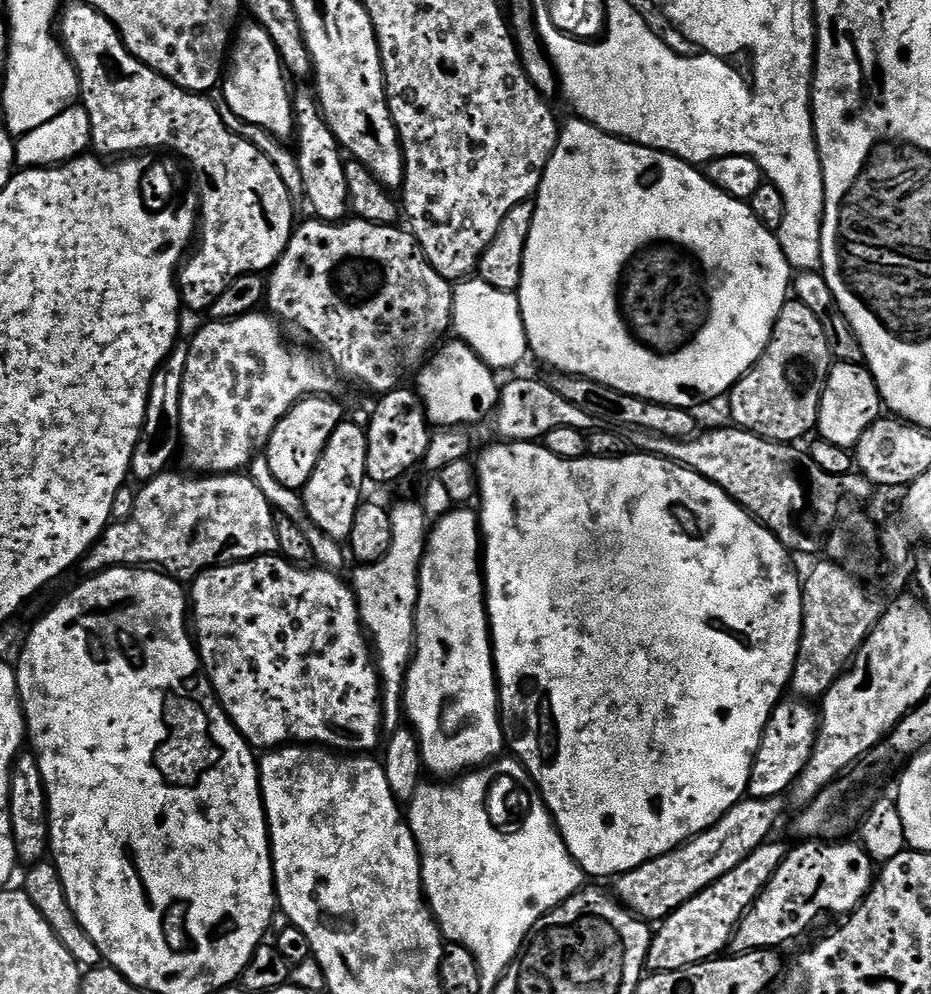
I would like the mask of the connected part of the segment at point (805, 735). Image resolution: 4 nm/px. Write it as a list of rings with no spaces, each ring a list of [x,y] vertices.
[[[803,698],[788,699],[781,699],[768,720],[748,783],[747,795],[751,799],[765,800],[771,796],[783,797],[810,762],[810,754],[816,745],[816,737],[821,731],[817,709]]]

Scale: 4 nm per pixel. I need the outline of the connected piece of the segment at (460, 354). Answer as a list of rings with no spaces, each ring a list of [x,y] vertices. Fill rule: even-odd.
[[[459,338],[441,343],[427,357],[426,363],[419,369],[415,391],[424,404],[429,425],[436,428],[459,428],[473,426],[479,420],[493,415],[500,402],[501,385],[496,385],[497,373],[482,360],[474,349]]]

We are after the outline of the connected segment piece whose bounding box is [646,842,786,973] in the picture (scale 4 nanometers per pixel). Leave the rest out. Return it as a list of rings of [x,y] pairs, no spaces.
[[[766,842],[758,846],[758,850],[738,862],[738,866],[730,870],[730,874],[722,874],[718,882],[706,886],[706,890],[694,894],[694,898],[659,921],[648,951],[646,968],[649,973],[682,970],[696,963],[715,960],[731,945],[740,919],[750,910],[752,903],[762,894],[762,890],[770,882],[770,878],[774,878],[778,866],[784,861],[786,848],[772,843]]]

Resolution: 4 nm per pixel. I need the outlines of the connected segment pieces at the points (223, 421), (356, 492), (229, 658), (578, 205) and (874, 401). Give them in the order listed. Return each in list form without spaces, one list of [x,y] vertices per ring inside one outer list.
[[[253,310],[249,312],[247,315],[244,316],[238,316],[234,317],[230,320],[212,320],[211,322],[208,322],[208,325],[205,326],[205,328],[200,328],[196,332],[196,337],[193,338],[193,340],[190,340],[190,343],[188,344],[188,357],[186,358],[186,374],[184,375],[184,381],[182,382],[182,410],[180,411],[180,435],[178,444],[179,447],[182,449],[182,456],[184,452],[184,460],[186,463],[189,464],[191,471],[196,474],[236,474],[239,473],[241,470],[247,469],[244,468],[247,466],[248,463],[252,460],[252,455],[255,454],[256,451],[263,449],[265,445],[268,443],[268,439],[270,438],[270,434],[274,430],[274,426],[277,422],[279,422],[282,417],[285,416],[289,410],[291,410],[295,404],[299,400],[305,400],[307,396],[332,396],[333,393],[335,393],[336,388],[336,380],[338,381],[338,376],[335,371],[315,351],[307,352],[304,348],[291,348],[290,345],[287,344],[286,341],[284,341],[284,332],[285,329],[281,327],[279,323],[271,315],[265,314],[263,311],[260,310]]]
[[[352,418],[345,419],[334,430],[334,434],[330,434],[330,442],[326,442],[326,450],[322,450],[322,458],[318,458],[318,466],[314,466],[314,474],[310,474],[310,482],[306,482],[302,490],[304,512],[309,522],[332,540],[347,541],[354,526],[354,514],[361,506],[360,495],[368,480],[367,445],[367,431],[361,425],[359,428]]]
[[[279,554],[256,556],[253,560],[239,560],[236,564],[221,564],[208,568],[190,584],[190,616],[194,621],[194,643],[200,654],[204,672],[216,692],[216,698],[224,707],[224,713],[232,719],[232,725],[244,735],[256,750],[275,750],[289,744],[323,746],[341,754],[372,754],[381,747],[384,705],[380,673],[376,671],[374,649],[360,622],[360,608],[356,605],[356,593],[349,581],[324,568],[301,566],[285,560]]]
[[[572,118],[560,129],[556,149],[540,179],[534,203],[534,222],[530,226],[530,238],[526,238],[518,295],[529,353],[533,357],[536,355],[546,367],[553,368],[553,373],[580,376],[584,380],[610,386],[622,394],[696,410],[707,400],[716,400],[720,395],[723,397],[731,393],[732,387],[758,362],[758,358],[762,358],[774,334],[778,314],[790,299],[794,269],[782,250],[779,235],[759,221],[748,202],[718,190],[718,186],[714,186],[714,182],[710,182],[697,165],[680,160],[669,152],[631,144],[621,136],[612,136],[593,124]]]
[[[833,363],[822,390],[822,402],[818,410],[816,432],[819,439],[834,442],[834,446],[855,449],[858,438],[862,438],[862,433],[870,430],[872,423],[881,419],[881,416],[880,391],[868,367],[864,364]]]

